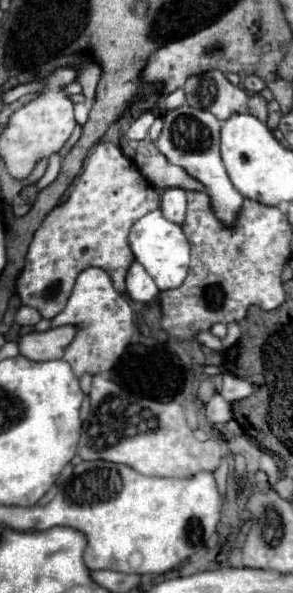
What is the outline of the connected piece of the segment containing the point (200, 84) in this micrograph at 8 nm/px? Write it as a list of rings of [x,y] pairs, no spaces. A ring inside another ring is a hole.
[[[221,70],[191,76],[185,84],[185,94],[189,106],[209,110],[219,120],[225,120],[235,112],[247,112],[249,104],[249,94],[241,86],[231,84]]]

